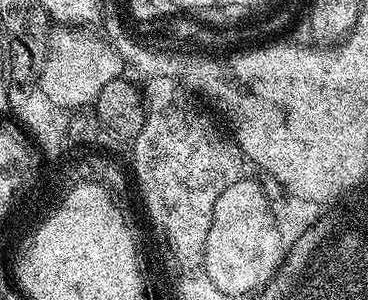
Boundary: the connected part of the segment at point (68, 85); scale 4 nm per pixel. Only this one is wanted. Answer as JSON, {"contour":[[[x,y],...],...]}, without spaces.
{"contour":[[[59,26],[48,33],[52,39],[52,56],[48,56],[48,68],[44,68],[44,92],[56,100],[56,104],[84,104],[92,100],[105,80],[110,80],[119,68],[117,58],[92,36],[79,32],[64,32]]]}

